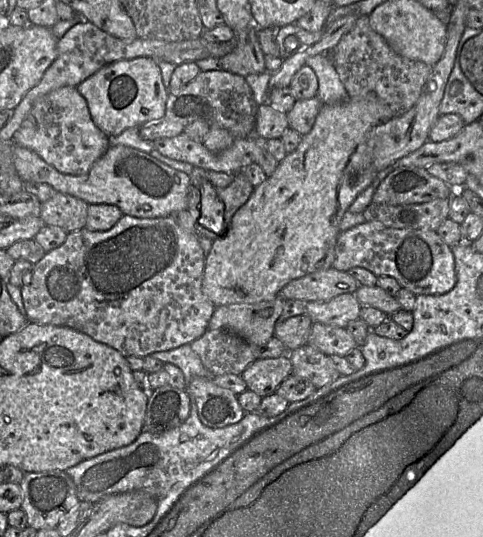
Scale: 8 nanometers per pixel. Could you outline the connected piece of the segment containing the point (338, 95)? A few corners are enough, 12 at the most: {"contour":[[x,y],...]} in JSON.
{"contour":[[331,55],[307,58],[323,104],[348,100]]}

